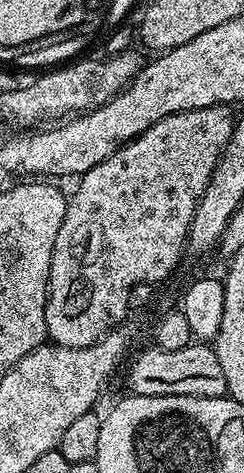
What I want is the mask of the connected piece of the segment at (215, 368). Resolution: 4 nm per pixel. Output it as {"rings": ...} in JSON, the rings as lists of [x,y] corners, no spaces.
{"rings":[[[193,341],[185,349],[161,349],[148,345],[131,363],[127,371],[127,383],[137,395],[153,397],[213,397],[221,399],[227,395],[225,373],[221,370],[221,361],[217,361],[214,346],[206,342]]]}

